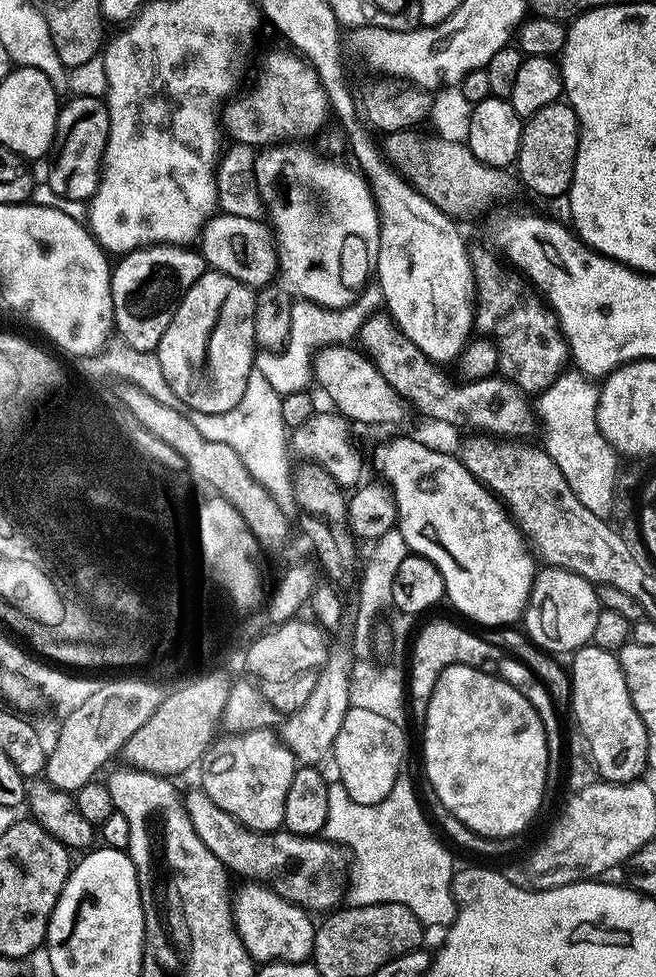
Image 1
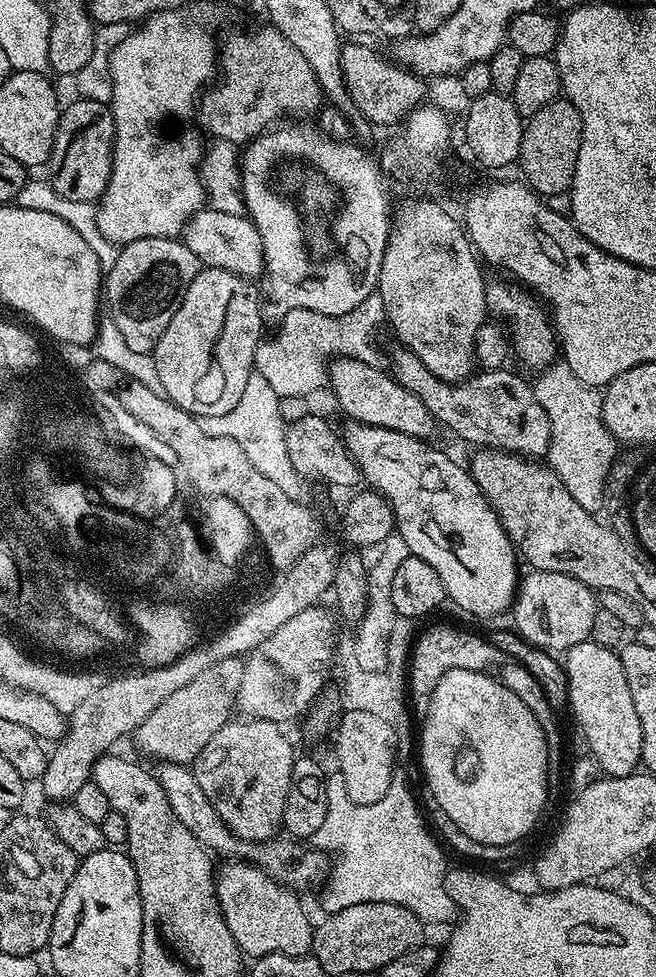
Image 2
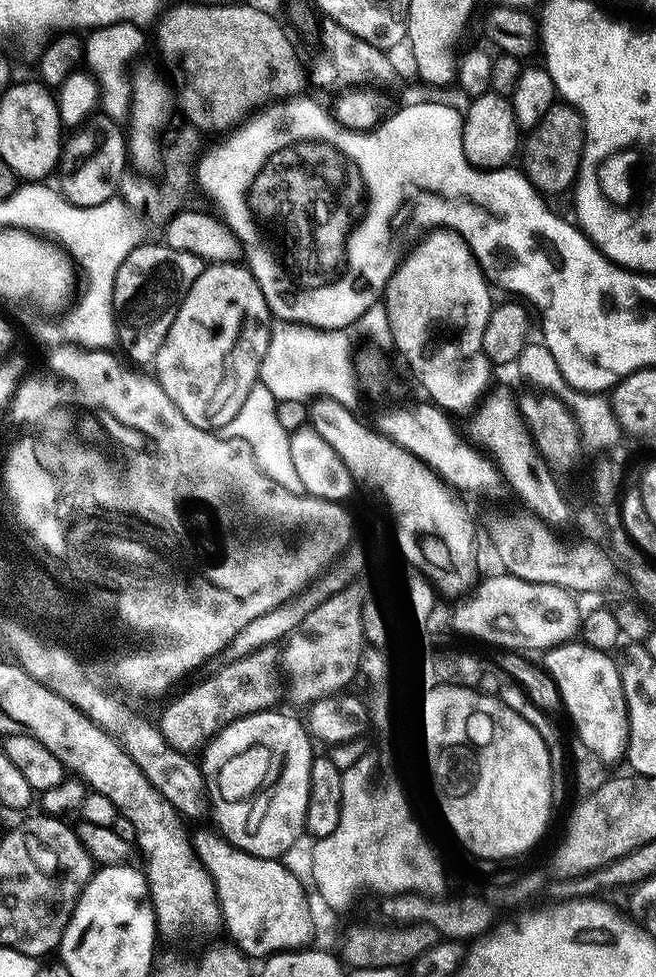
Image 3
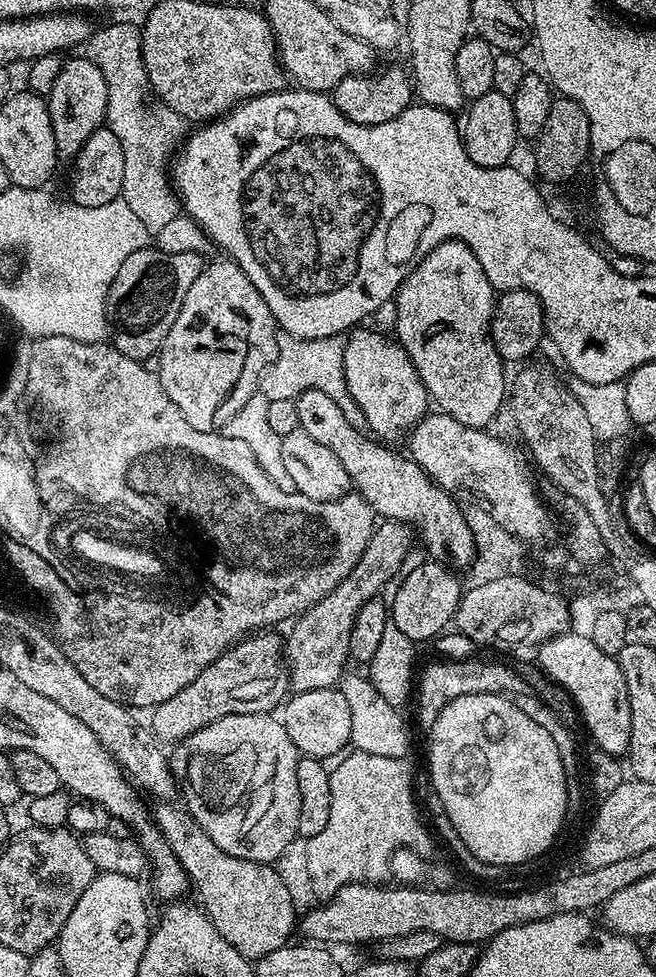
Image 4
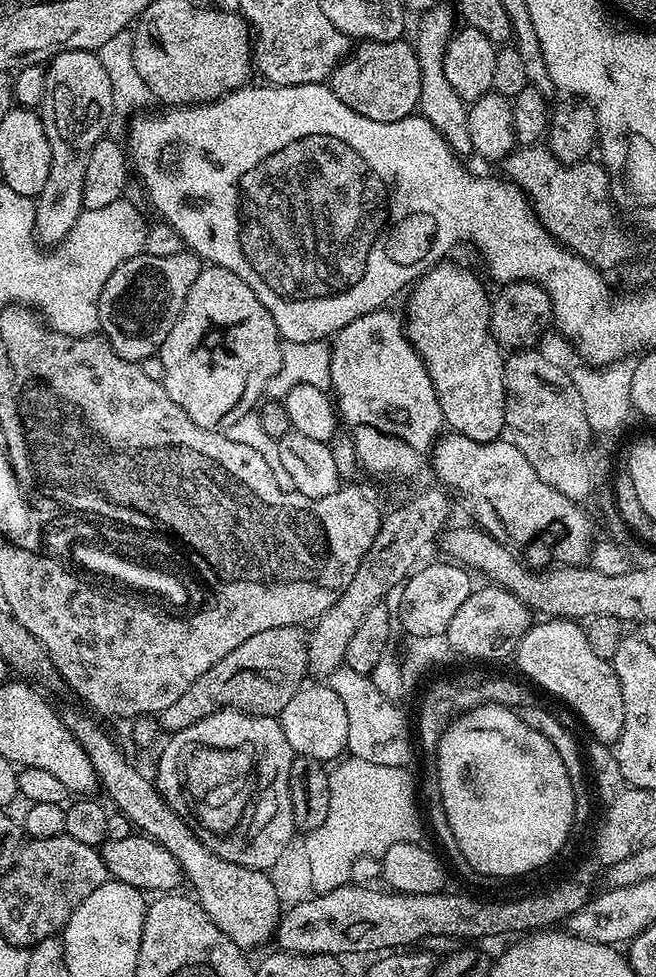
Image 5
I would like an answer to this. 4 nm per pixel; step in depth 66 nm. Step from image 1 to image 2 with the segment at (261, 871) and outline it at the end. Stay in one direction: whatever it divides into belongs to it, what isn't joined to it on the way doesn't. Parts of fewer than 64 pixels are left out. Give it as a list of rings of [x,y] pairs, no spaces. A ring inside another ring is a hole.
[[[157,763],[154,768],[154,775],[162,790],[168,796],[172,809],[177,818],[194,834],[194,838],[209,853],[220,858],[227,858],[229,861],[242,860],[263,870],[267,876],[284,885],[289,890],[301,890],[300,888],[319,889],[326,880],[326,864],[320,860],[308,860],[308,852],[303,848],[303,843],[292,838],[273,838],[271,840],[242,840],[236,833],[230,831],[226,822],[218,814],[215,806],[208,801],[202,786],[198,786],[198,778],[195,771],[186,764],[165,764]]]

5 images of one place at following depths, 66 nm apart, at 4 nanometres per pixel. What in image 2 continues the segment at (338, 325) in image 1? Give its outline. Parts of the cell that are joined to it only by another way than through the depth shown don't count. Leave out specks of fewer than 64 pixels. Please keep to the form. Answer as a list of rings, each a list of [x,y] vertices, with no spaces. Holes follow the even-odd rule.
[[[372,293],[359,304],[358,308],[345,316],[333,317],[319,314],[314,310],[290,308],[285,314],[284,324],[277,327],[276,336],[268,342],[262,340],[255,350],[253,369],[262,374],[271,388],[281,398],[304,398],[320,389],[328,380],[327,360],[335,356],[354,358],[368,365],[381,367],[385,356],[378,354],[378,348],[372,344],[370,333],[385,321],[385,308],[382,296]],[[294,314],[308,314],[306,324],[296,324]]]

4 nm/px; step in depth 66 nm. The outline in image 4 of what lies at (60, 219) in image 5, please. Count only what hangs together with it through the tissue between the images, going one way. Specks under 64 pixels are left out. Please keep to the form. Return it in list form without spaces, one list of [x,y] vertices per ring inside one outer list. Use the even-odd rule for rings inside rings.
[[[87,58],[68,60],[58,74],[52,91],[47,93],[48,109],[54,126],[54,142],[57,157],[76,157],[80,147],[94,134],[94,130],[105,123],[108,115],[106,102],[106,80],[98,66],[94,66]]]

